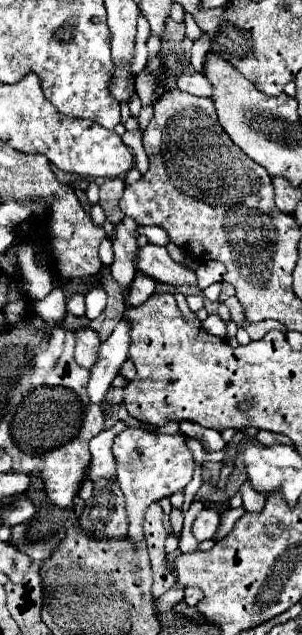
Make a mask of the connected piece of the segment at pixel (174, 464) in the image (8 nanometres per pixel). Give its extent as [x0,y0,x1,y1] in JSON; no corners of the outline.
[113,427,195,543]

